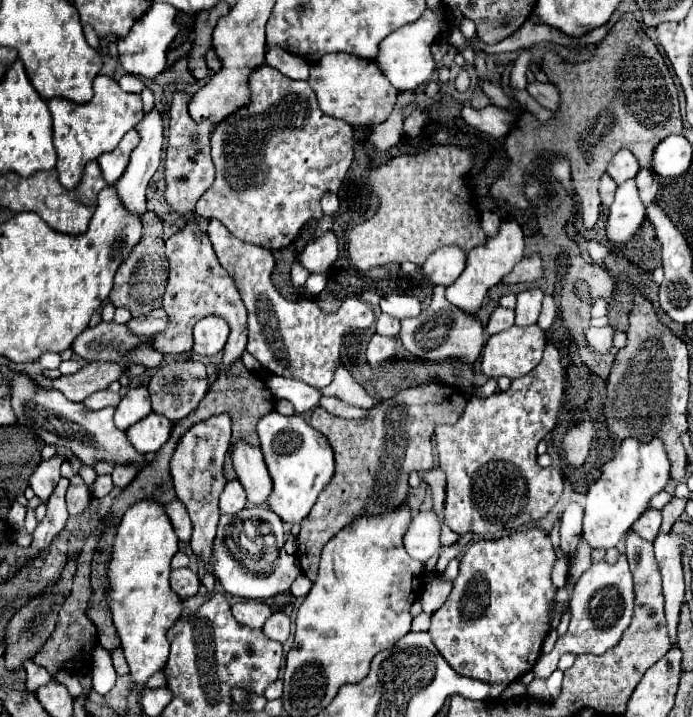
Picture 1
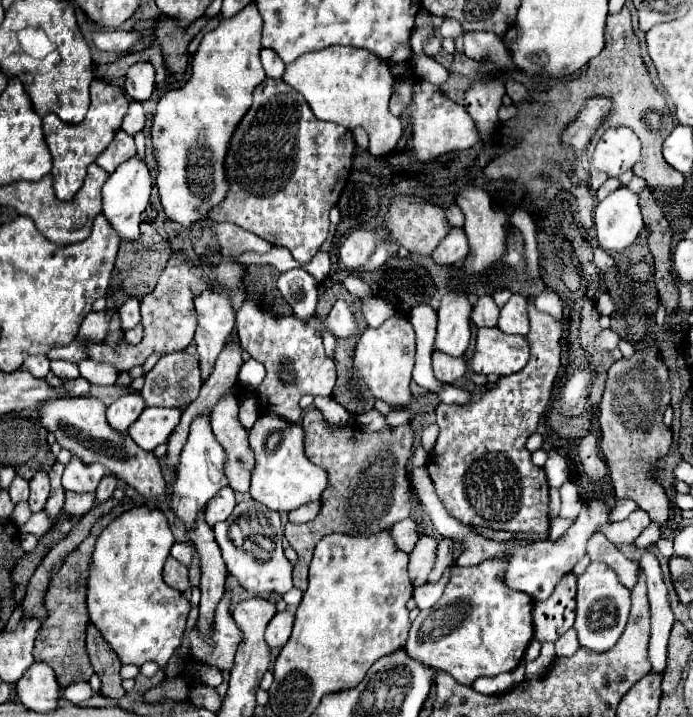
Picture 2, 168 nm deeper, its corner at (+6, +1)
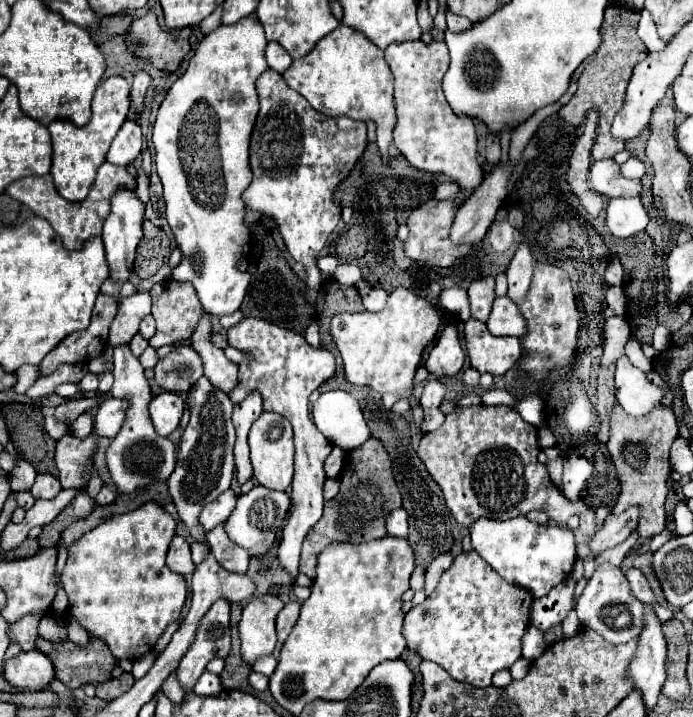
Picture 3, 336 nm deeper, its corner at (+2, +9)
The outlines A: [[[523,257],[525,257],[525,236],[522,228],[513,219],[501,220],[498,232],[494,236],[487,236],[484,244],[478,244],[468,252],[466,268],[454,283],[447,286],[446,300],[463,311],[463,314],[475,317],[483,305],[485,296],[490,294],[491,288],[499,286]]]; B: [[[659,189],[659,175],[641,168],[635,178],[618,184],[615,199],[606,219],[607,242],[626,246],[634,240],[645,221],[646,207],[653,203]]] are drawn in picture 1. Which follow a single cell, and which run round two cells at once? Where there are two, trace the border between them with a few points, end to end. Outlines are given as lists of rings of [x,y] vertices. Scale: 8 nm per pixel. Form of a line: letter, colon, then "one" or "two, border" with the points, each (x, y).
A: one
B: two, border (635, 178), (638, 196), (646, 206)

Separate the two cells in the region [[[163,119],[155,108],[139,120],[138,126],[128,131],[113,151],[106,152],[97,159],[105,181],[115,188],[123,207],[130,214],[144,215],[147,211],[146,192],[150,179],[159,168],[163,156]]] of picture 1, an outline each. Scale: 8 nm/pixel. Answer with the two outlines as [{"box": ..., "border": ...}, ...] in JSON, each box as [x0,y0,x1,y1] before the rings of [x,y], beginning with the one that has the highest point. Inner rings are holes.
[{"box":[115,108,163,215],"border":[[[155,108],[148,114],[144,115],[142,120],[139,120],[136,132],[139,133],[140,142],[136,148],[132,150],[129,163],[127,163],[126,170],[122,172],[120,179],[117,179],[115,188],[115,194],[119,197],[119,202],[122,202],[123,207],[130,214],[144,215],[147,211],[147,198],[146,192],[149,187],[150,179],[152,179],[154,173],[159,168],[163,156],[163,119],[158,110]]]},{"box":[97,128,140,185],"border":[[[134,128],[122,137],[113,151],[106,152],[97,159],[102,176],[109,185],[115,185],[117,179],[120,179],[129,163],[132,150],[137,147],[138,142],[140,142],[140,136]]]}]

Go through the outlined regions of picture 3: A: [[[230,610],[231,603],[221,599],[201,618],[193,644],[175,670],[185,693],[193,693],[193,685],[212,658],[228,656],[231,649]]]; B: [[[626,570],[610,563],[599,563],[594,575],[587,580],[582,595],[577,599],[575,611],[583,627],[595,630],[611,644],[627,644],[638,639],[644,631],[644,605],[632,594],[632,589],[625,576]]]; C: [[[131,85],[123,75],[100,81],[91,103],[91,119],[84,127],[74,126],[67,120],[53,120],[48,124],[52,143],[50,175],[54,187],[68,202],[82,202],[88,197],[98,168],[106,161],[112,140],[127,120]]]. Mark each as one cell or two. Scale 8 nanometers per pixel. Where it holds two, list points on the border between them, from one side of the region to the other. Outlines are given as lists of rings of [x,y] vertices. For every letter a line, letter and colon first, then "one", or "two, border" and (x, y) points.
A: one
B: one
C: one

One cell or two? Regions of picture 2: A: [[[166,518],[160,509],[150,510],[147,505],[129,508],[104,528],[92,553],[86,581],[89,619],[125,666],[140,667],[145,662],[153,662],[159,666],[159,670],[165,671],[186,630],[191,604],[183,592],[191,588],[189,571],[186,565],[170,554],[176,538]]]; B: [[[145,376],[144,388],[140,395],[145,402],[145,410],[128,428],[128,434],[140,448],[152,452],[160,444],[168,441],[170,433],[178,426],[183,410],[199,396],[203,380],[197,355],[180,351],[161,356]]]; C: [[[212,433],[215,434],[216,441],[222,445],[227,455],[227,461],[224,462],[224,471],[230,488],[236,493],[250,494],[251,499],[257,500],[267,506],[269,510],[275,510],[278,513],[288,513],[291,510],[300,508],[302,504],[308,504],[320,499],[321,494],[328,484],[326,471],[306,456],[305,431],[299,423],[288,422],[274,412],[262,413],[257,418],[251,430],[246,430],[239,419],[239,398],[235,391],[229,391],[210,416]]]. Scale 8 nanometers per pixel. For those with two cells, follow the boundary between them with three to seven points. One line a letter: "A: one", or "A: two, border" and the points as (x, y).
A: two, border (170, 554), (162, 566), (162, 579), (182, 593)
B: two, border (147, 407), (177, 407), (182, 411)
C: two, border (249, 431), (248, 443), (254, 454), (255, 465), (251, 473), (248, 493)

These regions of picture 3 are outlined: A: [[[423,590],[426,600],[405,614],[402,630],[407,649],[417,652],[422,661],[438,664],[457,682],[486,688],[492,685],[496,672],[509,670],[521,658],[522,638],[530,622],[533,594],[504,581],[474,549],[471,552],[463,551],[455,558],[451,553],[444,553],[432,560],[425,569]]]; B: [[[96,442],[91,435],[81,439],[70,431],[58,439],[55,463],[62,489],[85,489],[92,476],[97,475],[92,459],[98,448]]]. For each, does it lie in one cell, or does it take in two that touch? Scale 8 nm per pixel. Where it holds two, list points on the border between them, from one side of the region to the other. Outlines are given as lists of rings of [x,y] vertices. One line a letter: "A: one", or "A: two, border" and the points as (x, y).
A: two, border (454, 558), (449, 567), (440, 576), (433, 591), (427, 596)
B: one

